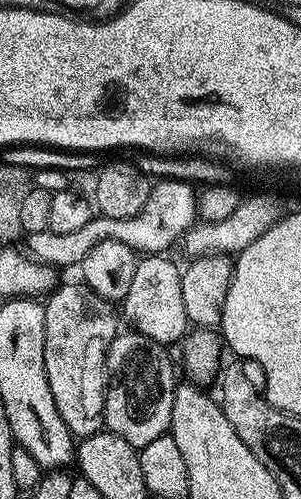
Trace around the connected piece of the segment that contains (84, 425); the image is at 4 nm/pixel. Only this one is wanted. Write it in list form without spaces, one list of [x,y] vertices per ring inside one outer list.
[[[82,281],[76,283],[67,283],[56,286],[55,290],[46,296],[43,308],[45,309],[45,373],[49,377],[49,389],[53,389],[53,401],[57,401],[57,413],[61,413],[61,421],[65,421],[67,428],[71,430],[72,435],[76,437],[86,437],[95,435],[99,431],[104,430],[103,406],[105,405],[105,397],[107,396],[107,344],[115,338],[120,330],[121,323],[117,318],[116,308],[105,297],[101,297],[97,293],[93,293],[93,289],[89,289],[87,284]]]

